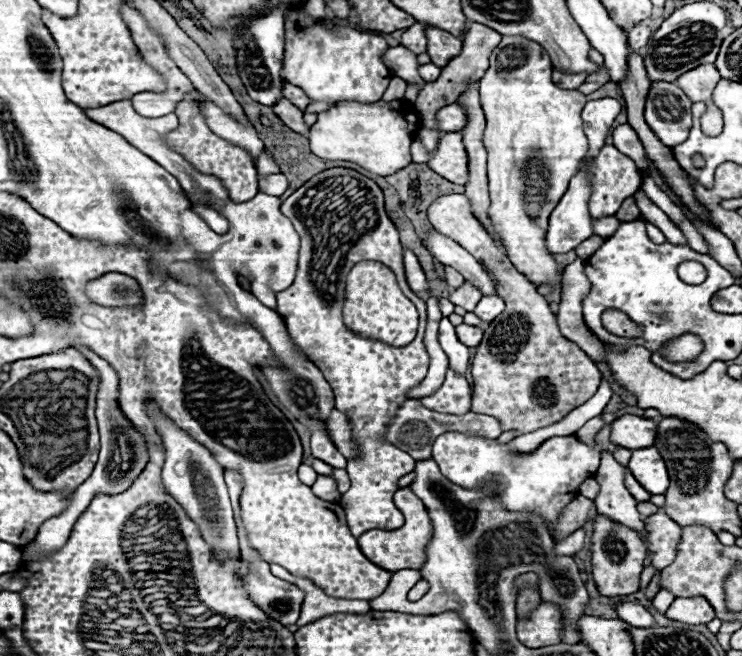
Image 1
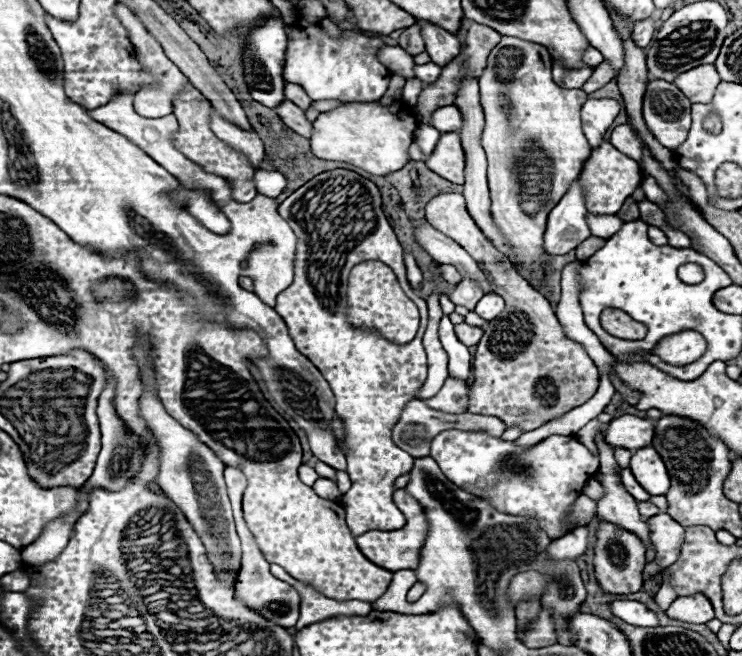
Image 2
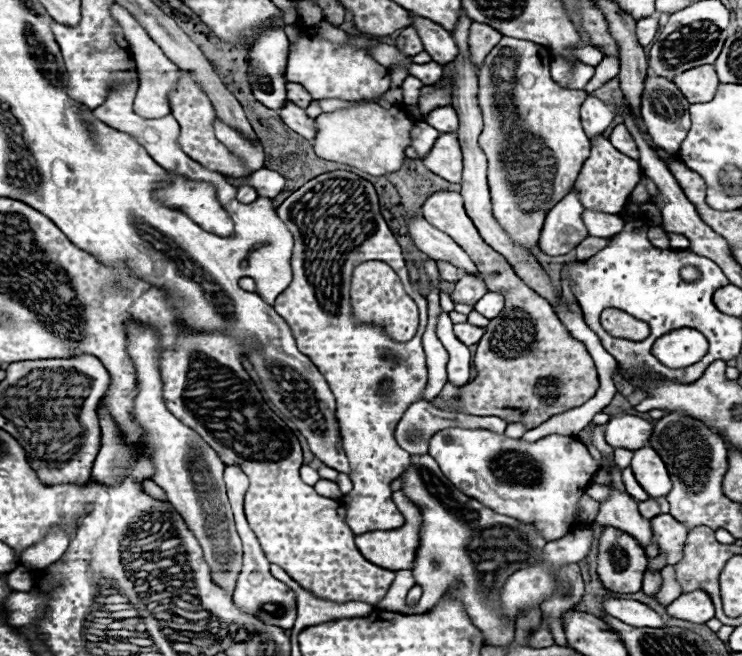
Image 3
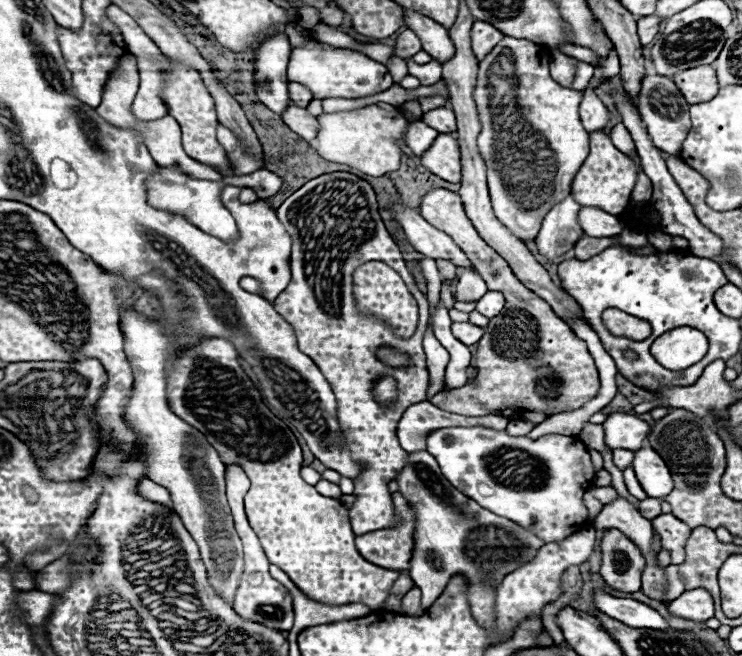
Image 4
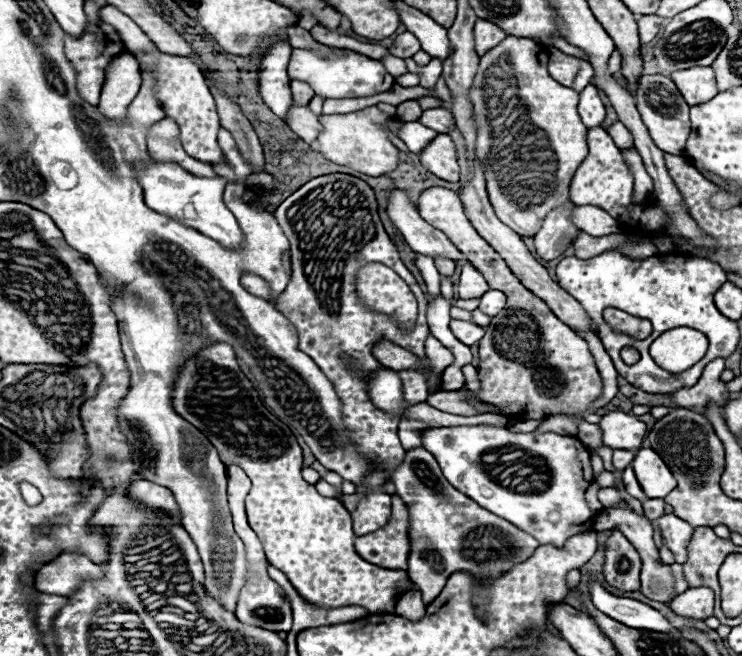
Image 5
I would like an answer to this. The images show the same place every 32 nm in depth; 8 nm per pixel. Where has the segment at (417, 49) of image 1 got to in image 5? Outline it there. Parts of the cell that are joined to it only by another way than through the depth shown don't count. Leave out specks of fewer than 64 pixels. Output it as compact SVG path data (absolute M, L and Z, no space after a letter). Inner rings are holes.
M404 32L404 34L398 34L394 44L388 48L390 54L394 56L400 56L400 58L410 58L414 56L418 50L420 50L420 42L416 40L416 36L412 32Z

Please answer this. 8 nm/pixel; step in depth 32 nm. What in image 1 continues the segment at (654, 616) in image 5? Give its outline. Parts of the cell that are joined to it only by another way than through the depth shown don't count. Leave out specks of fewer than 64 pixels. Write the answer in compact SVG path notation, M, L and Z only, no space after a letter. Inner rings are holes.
M618 602L616 604L616 614L618 614L620 620L624 620L630 626L636 626L636 628L656 626L654 616L642 604L636 604L636 602Z

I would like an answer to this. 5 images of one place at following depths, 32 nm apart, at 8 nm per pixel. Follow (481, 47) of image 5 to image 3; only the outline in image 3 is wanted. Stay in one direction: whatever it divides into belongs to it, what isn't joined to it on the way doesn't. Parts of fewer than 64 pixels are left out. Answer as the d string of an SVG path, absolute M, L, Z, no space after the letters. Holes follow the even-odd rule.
M472 22L470 28L470 54L472 54L472 62L480 68L484 58L488 56L488 52L502 40L502 34L496 32L492 26L488 24L480 24L480 22Z

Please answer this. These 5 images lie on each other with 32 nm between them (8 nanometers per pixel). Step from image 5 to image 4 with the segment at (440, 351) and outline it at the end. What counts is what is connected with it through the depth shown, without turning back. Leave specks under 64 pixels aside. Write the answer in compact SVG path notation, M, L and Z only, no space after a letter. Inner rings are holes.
M428 328L424 336L424 352L426 352L426 362L428 362L428 372L430 372L430 388L428 388L428 398L432 398L436 392L444 388L444 370L450 362L448 350L434 338L432 330Z

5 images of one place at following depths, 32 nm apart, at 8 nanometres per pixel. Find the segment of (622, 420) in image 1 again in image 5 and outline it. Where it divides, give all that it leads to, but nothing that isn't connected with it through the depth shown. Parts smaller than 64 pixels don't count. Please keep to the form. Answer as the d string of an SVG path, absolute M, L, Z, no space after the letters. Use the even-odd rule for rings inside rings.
M608 412L598 422L602 430L602 444L612 450L640 448L646 436L646 424L626 412Z

